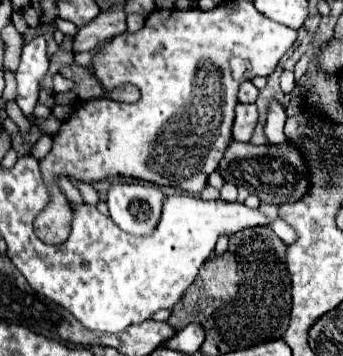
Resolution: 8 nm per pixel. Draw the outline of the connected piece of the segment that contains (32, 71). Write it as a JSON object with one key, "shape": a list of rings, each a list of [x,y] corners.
{"shape":[[[33,37],[23,47],[19,75],[17,75],[17,105],[21,107],[25,117],[33,115],[33,107],[39,99],[39,87],[47,69],[49,69],[49,59],[47,59],[45,37]]]}

